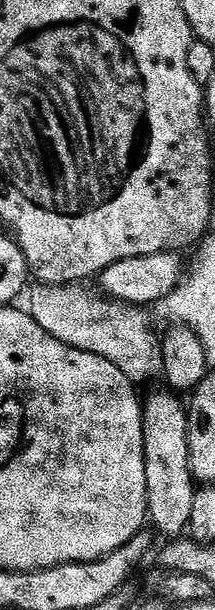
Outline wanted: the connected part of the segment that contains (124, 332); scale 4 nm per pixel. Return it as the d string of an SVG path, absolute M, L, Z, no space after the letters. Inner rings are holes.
M42 284L31 287L28 294L30 306L28 312L48 334L58 338L64 345L82 350L84 353L96 354L113 362L126 378L133 384L161 379L165 372L165 363L162 362L163 343L159 335L155 334L141 307L122 303L106 296L94 295L88 292L83 285Z

